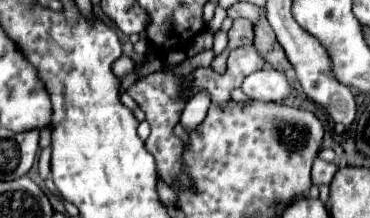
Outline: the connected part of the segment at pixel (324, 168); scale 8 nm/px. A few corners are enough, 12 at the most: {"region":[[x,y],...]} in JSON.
{"region":[[316,159],[312,165],[314,185],[328,185],[338,167]]}

